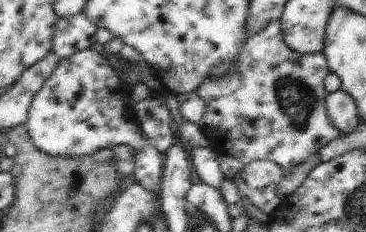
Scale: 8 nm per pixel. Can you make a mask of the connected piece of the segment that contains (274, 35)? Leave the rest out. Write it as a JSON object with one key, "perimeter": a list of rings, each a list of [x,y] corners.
{"perimeter":[[[271,21],[266,29],[263,29],[260,33],[257,33],[254,37],[245,41],[240,53],[239,64],[236,71],[229,76],[224,76],[222,80],[204,80],[195,90],[195,92],[205,101],[206,111],[202,121],[200,123],[201,128],[209,138],[210,147],[214,149],[217,155],[230,154],[236,159],[239,159],[244,165],[253,162],[254,160],[272,160],[277,163],[286,173],[291,172],[296,165],[304,163],[311,155],[314,155],[317,151],[320,151],[324,146],[327,146],[333,139],[336,139],[340,135],[339,129],[336,129],[327,116],[327,107],[325,104],[326,93],[324,87],[324,80],[329,74],[329,67],[327,64],[327,57],[324,52],[303,54],[294,51],[288,47],[288,44],[282,37],[281,21]]]}

